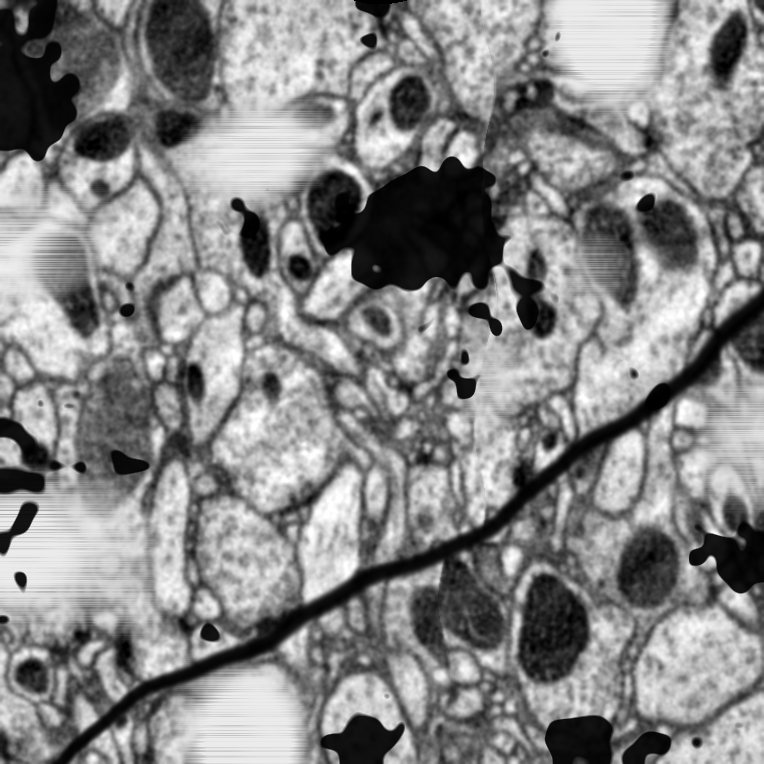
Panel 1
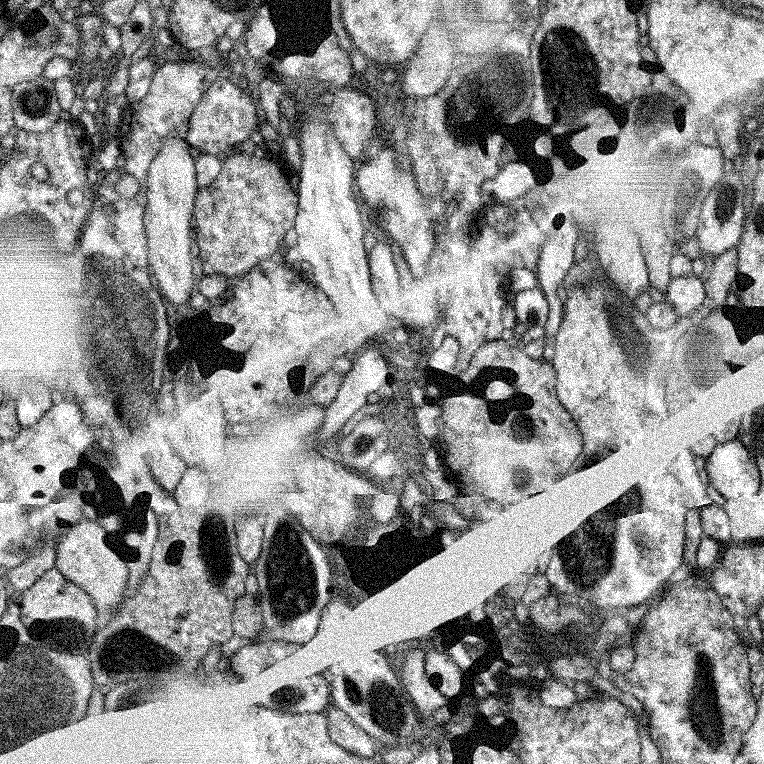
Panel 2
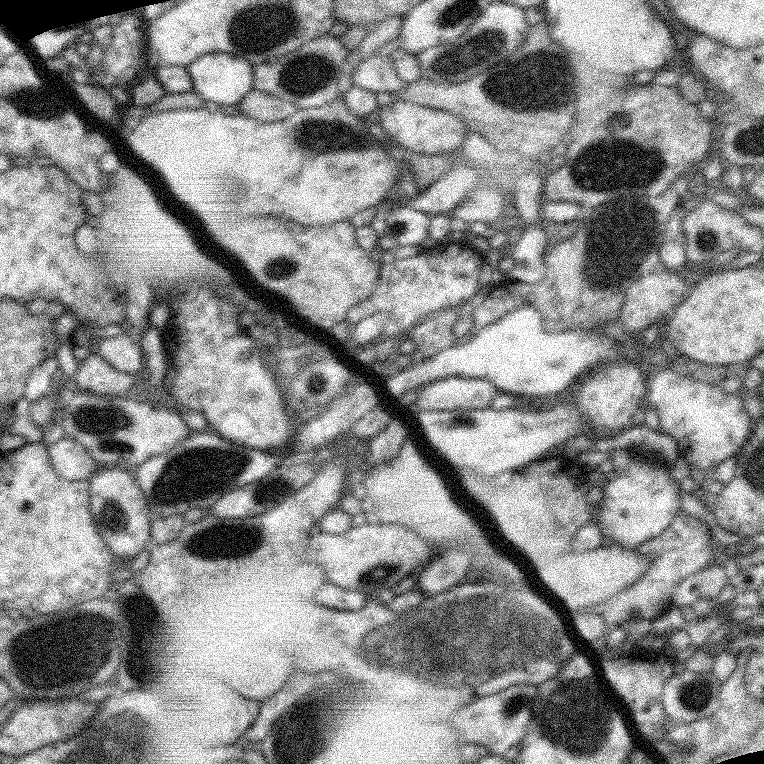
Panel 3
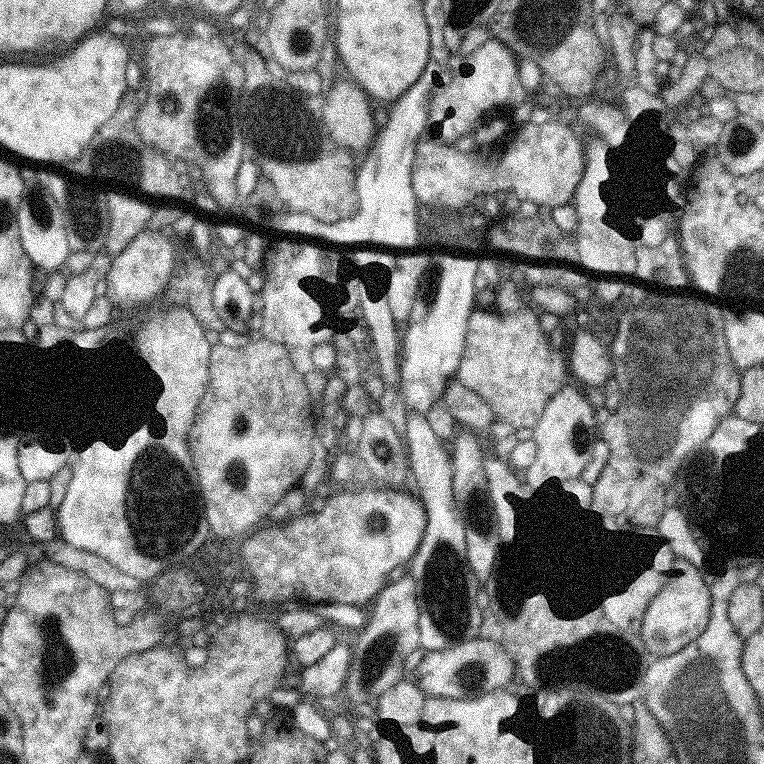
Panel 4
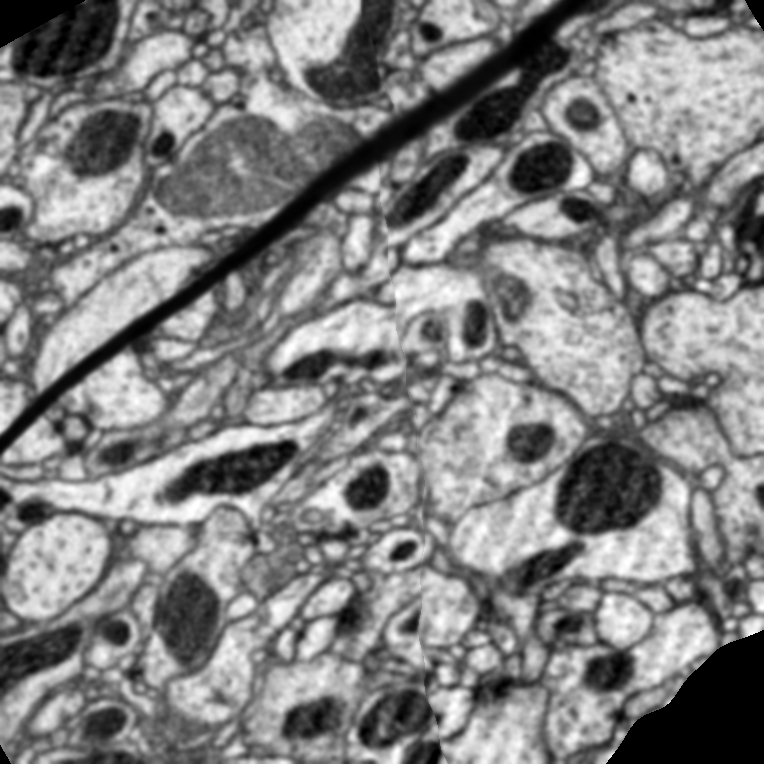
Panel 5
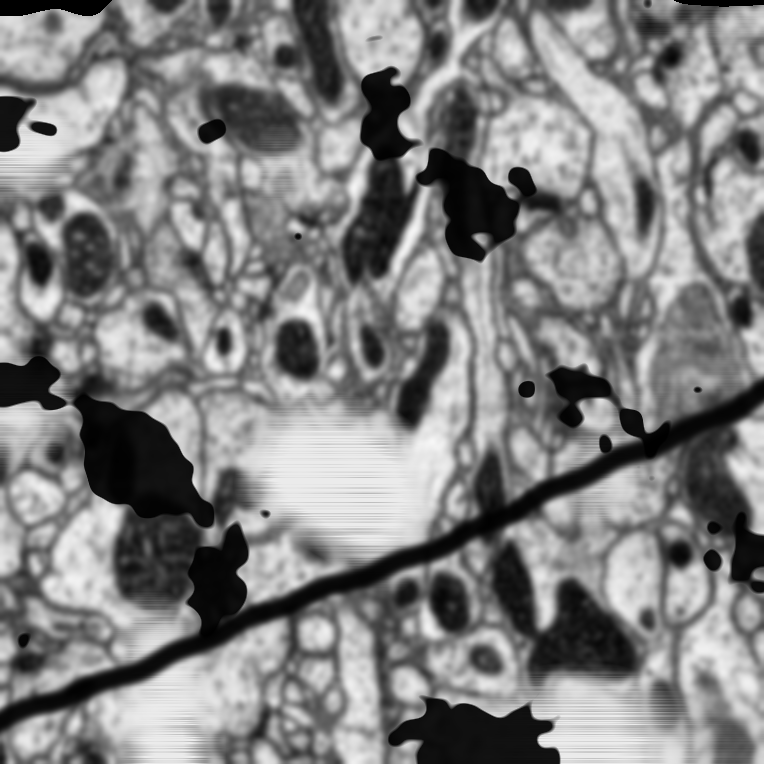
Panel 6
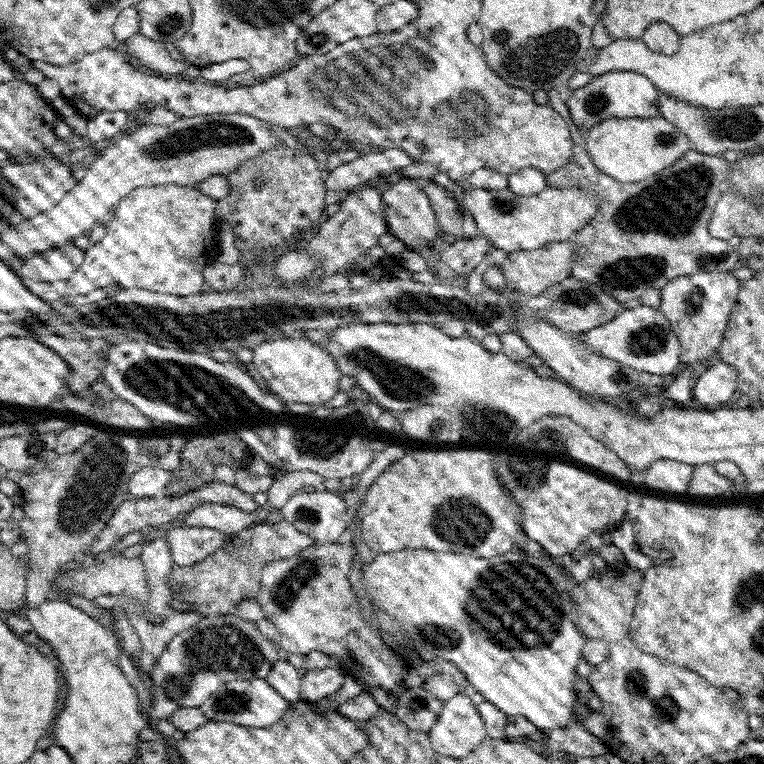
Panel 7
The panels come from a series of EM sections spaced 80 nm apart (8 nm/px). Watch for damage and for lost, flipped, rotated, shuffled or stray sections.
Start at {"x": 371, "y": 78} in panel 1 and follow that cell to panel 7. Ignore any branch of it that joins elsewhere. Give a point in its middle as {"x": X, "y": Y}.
{"x": 716, "y": 385}

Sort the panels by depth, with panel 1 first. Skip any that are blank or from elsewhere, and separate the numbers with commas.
1, 2, 3, 4, 5, 6, 7

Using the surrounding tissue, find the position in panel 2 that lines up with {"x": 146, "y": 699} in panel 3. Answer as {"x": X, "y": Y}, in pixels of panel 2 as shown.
{"x": 77, "y": 665}

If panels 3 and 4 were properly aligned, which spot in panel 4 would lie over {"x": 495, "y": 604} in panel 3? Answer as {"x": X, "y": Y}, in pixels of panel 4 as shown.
{"x": 638, "y": 320}

